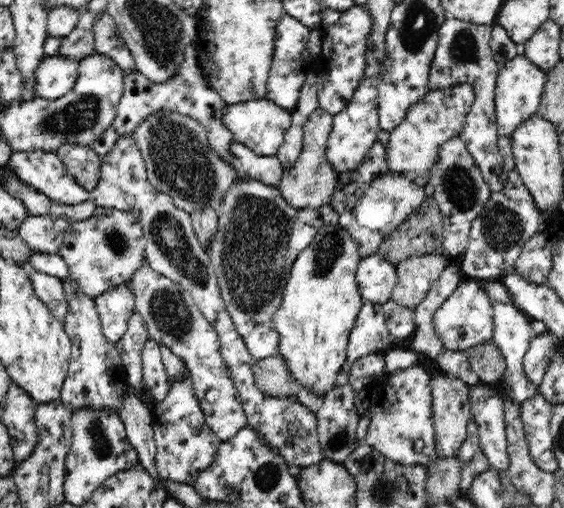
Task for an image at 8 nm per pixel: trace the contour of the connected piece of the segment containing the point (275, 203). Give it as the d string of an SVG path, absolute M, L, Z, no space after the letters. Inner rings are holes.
M248 177L236 182L226 192L218 214L218 229L206 252L210 258L210 266L214 268L228 315L255 362L279 355L280 334L274 330L272 319L284 299L294 260L312 243L322 225L337 225L339 215L332 210L331 204L321 208L293 208L280 196L278 186L269 186Z

